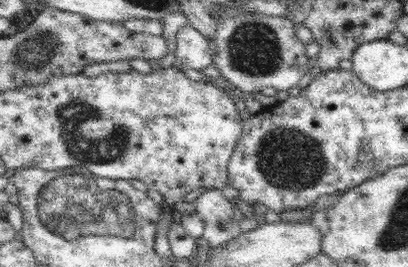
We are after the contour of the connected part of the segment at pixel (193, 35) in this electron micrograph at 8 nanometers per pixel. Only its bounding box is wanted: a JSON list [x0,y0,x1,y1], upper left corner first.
[175,23,213,72]

